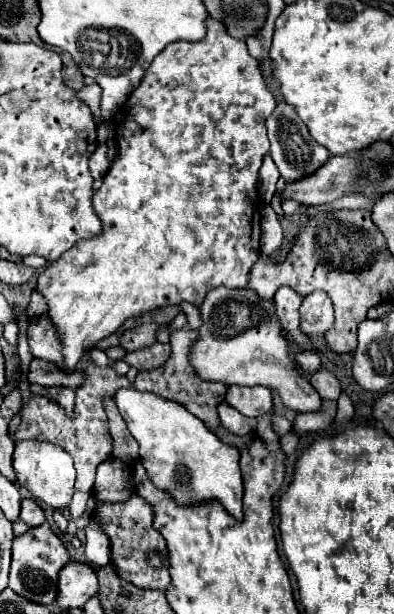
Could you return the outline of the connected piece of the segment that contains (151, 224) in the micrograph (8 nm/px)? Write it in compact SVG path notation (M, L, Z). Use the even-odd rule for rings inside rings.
M213 18L207 20L209 34L199 40L199 42L173 42L169 44L149 66L145 72L141 84L135 88L135 92L129 96L121 110L121 124L119 124L119 136L117 136L117 146L119 146L119 156L109 168L109 172L103 178L103 186L95 192L93 196L93 206L103 220L103 234L99 238L91 240L81 240L77 242L71 250L67 250L59 260L51 262L39 276L37 290L47 298L49 302L49 318L57 326L57 332L63 342L63 356L65 356L65 370L73 370L75 364L79 362L81 354L95 346L101 338L111 336L113 332L119 330L119 326L131 318L131 316L141 316L149 310L179 304L179 302L191 302L199 306L205 298L205 294L211 288L227 286L227 288L245 288L249 282L249 268L259 258L259 222L261 222L261 198L257 190L259 182L259 168L263 156L269 152L269 140L267 140L267 130L265 130L265 120L269 114L275 110L275 98L273 94L265 88L265 82L259 72L259 62L249 54L247 44L243 40L233 38L225 26Z

